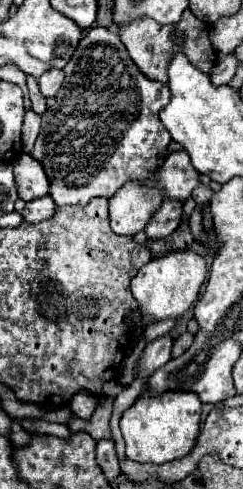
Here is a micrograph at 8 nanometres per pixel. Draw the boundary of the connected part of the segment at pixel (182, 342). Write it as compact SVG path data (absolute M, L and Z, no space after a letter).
M182 333L182 335L174 341L174 345L172 345L172 357L180 357L180 355L192 345L192 341L194 341L194 335L192 335L192 333Z

